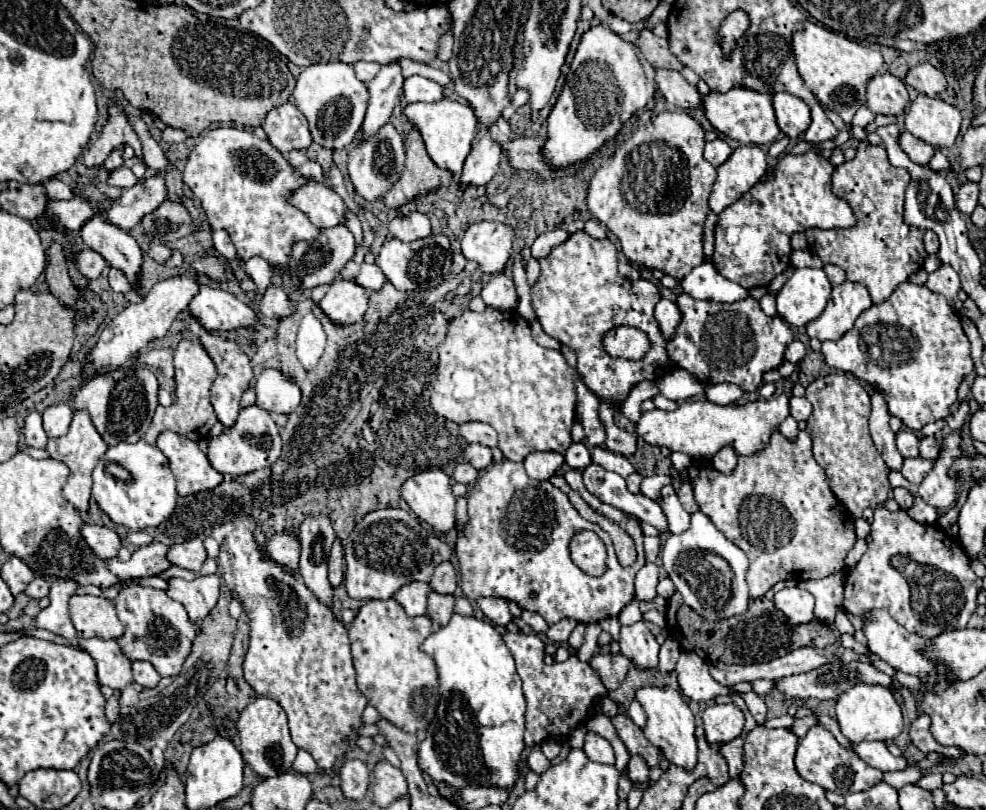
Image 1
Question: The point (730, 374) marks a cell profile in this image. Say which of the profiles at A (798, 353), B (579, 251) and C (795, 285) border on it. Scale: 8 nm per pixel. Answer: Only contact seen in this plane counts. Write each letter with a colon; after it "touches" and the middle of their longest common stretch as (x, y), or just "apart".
A: touches (785, 348)
B: touches (667, 354)
C: touches (786, 322)

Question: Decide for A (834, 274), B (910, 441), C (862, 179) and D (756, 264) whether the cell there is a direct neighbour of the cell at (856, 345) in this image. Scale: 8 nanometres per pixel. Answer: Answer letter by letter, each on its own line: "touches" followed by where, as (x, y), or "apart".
A: apart
B: touches (912, 429)
C: touches (891, 293)
D: apart

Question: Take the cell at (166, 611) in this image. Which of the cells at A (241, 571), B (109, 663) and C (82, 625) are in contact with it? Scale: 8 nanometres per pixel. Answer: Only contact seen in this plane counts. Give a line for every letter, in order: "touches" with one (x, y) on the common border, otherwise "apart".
A: apart
B: touches (122, 652)
C: touches (119, 619)

